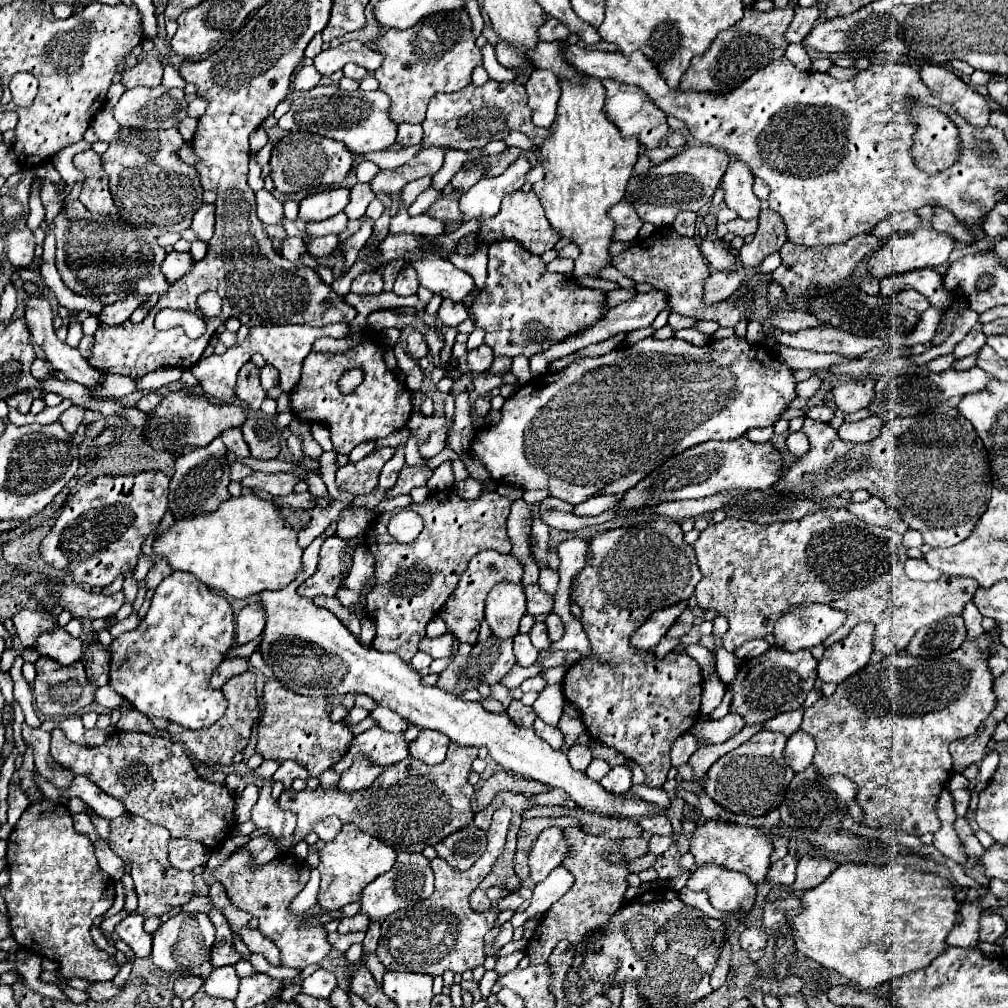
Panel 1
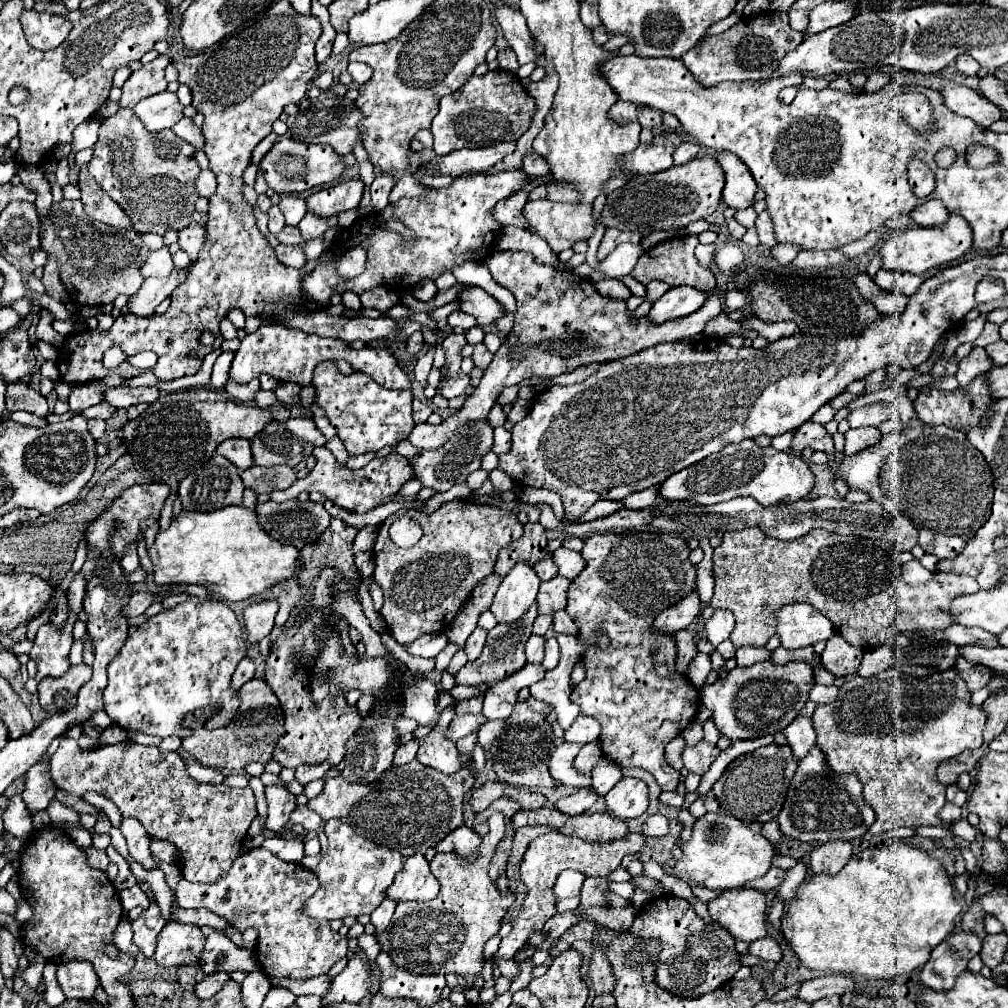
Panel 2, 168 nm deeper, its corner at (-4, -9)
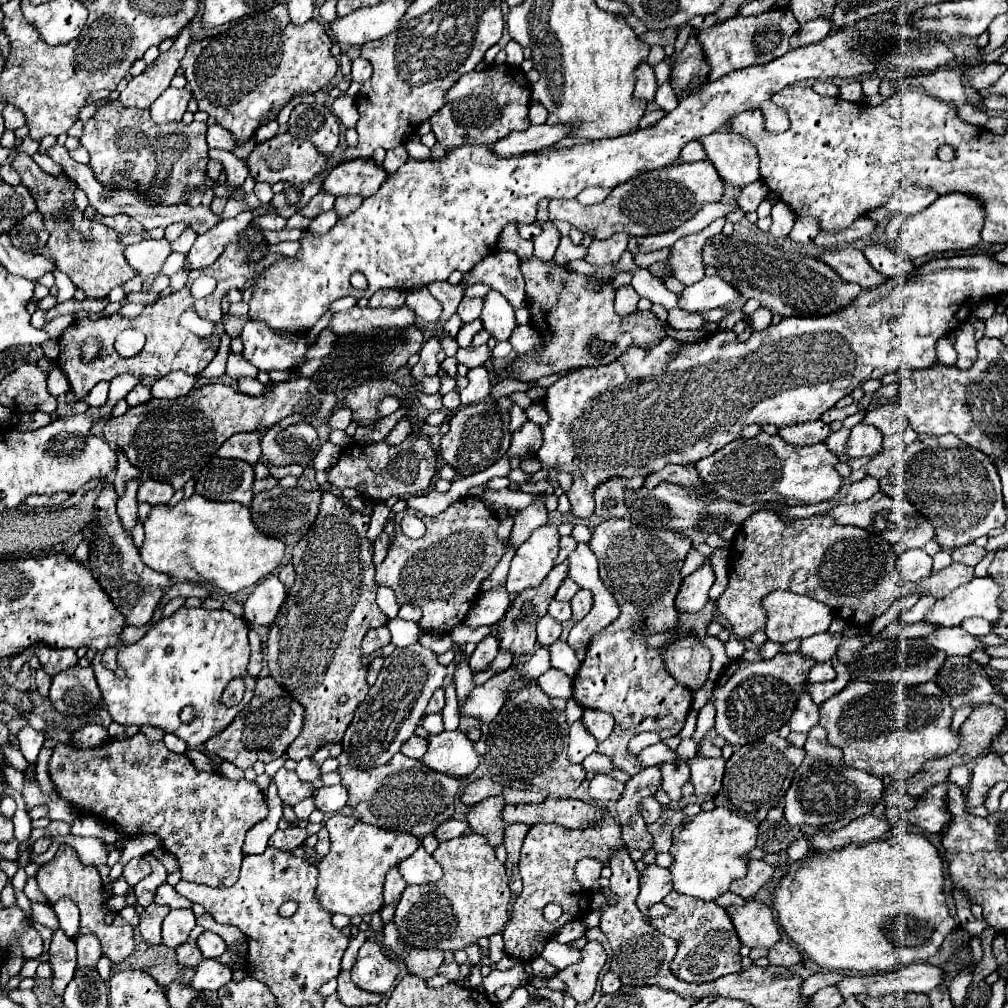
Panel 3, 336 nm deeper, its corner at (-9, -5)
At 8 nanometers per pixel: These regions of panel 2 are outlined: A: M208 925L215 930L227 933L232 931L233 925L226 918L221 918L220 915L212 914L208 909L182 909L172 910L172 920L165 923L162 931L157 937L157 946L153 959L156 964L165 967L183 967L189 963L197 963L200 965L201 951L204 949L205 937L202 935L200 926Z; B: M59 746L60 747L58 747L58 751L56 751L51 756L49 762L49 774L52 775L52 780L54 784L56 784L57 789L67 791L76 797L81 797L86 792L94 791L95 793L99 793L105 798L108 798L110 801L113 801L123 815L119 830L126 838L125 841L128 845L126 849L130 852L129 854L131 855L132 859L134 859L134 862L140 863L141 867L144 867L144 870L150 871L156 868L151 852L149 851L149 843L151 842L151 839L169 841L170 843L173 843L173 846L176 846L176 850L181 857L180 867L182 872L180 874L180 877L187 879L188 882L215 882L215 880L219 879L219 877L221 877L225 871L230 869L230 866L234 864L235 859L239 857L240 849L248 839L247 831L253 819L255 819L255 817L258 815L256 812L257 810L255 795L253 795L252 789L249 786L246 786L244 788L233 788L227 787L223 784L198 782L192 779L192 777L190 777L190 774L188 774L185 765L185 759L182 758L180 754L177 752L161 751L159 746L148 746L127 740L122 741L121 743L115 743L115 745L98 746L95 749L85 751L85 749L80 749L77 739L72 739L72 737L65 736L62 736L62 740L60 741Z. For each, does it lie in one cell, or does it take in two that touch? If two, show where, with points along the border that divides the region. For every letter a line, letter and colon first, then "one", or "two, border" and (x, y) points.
A: two, border (172, 920), (197, 924), (199, 926)
B: two, border (123, 816), (127, 815), (135, 818), (151, 838)

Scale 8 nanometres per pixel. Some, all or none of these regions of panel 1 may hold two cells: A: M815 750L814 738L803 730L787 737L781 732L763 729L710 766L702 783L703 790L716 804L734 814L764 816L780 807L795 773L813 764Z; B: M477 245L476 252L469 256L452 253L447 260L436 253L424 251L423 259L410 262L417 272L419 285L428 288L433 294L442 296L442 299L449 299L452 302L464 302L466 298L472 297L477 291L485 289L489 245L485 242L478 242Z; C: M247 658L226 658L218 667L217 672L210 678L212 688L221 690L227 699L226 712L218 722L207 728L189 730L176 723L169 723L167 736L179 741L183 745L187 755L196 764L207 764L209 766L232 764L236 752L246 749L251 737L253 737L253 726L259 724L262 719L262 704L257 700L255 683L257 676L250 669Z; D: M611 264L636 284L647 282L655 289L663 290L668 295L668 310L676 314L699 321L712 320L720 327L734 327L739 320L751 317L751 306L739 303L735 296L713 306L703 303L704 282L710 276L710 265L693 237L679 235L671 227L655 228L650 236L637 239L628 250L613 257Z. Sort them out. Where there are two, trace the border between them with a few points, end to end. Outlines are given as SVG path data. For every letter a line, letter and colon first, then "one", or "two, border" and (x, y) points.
A: two, border (787, 737), (782, 757), (795, 772)
B: two, border (449, 259), (471, 277), (477, 290)
C: two, border (249, 669), (233, 676), (221, 689)
D: one

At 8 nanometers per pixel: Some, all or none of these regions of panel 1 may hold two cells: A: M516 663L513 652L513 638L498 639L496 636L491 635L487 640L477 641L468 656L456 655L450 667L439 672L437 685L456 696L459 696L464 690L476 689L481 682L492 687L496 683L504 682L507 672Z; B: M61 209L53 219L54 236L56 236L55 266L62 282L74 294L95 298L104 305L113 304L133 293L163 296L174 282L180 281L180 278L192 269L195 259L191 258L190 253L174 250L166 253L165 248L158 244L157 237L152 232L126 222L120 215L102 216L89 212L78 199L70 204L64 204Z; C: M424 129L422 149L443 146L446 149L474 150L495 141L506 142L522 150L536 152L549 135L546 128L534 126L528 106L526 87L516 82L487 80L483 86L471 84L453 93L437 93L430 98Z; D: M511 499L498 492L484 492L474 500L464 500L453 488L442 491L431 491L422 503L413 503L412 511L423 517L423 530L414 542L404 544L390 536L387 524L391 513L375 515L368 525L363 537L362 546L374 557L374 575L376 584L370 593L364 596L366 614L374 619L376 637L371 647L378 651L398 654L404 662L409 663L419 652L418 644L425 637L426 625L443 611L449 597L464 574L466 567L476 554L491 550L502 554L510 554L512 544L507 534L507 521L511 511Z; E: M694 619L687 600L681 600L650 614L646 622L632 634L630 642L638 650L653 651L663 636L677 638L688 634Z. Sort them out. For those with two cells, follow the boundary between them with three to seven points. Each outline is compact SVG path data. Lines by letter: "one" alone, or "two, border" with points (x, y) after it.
A: one
B: two, border (167, 253), (159, 264), (159, 271), (171, 284)
C: two, border (504, 139), (513, 129), (517, 129), (525, 133), (538, 147)
D: one
E: two, border (687, 606), (668, 628), (665, 635)

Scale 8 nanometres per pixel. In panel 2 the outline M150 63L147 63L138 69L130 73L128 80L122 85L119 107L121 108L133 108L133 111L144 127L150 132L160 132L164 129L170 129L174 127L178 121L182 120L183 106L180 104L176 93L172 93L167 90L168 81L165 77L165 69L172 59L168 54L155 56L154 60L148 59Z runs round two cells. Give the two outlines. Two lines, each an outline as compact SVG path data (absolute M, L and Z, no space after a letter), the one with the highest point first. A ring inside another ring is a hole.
M168 54L155 56L154 60L148 59L147 63L130 73L128 80L122 85L119 107L134 108L140 100L156 93L167 91L168 81L165 77L165 69L172 59Z
M168 90L145 97L133 108L133 111L150 132L170 129L185 117L183 106L176 93Z

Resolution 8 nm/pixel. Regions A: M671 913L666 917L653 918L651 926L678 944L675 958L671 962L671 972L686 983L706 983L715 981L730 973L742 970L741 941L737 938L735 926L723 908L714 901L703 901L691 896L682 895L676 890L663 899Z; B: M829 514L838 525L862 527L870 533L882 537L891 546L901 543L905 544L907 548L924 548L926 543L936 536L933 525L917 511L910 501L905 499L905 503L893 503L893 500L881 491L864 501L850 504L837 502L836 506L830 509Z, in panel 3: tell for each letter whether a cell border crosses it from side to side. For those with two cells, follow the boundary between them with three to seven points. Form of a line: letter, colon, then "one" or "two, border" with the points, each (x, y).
A: one
B: one

